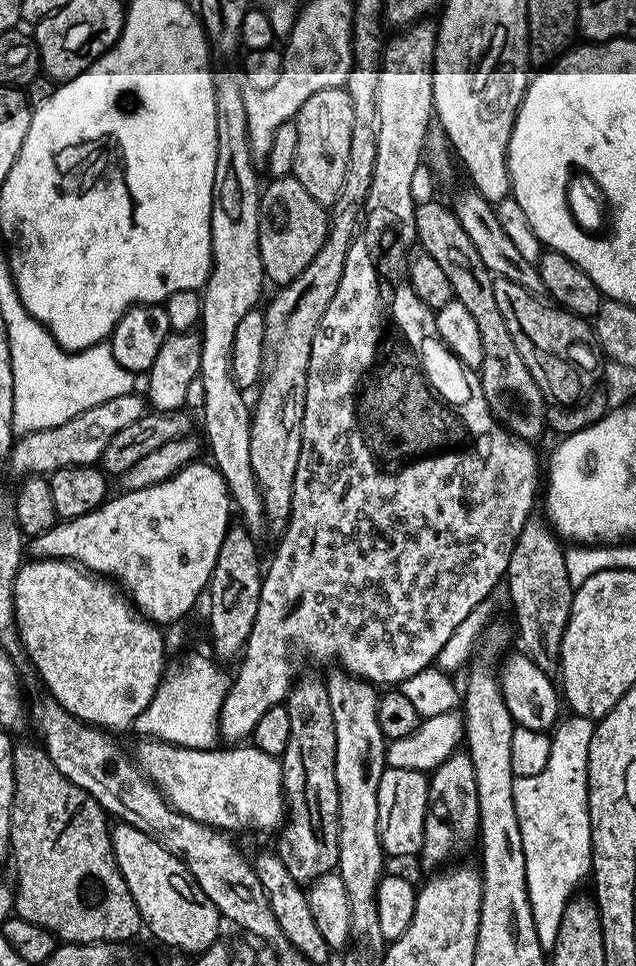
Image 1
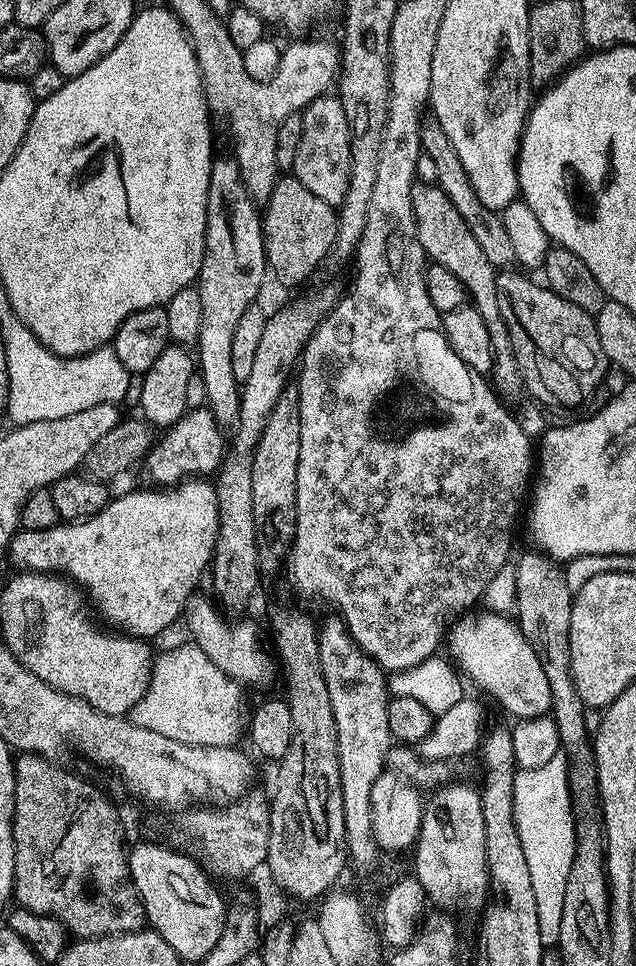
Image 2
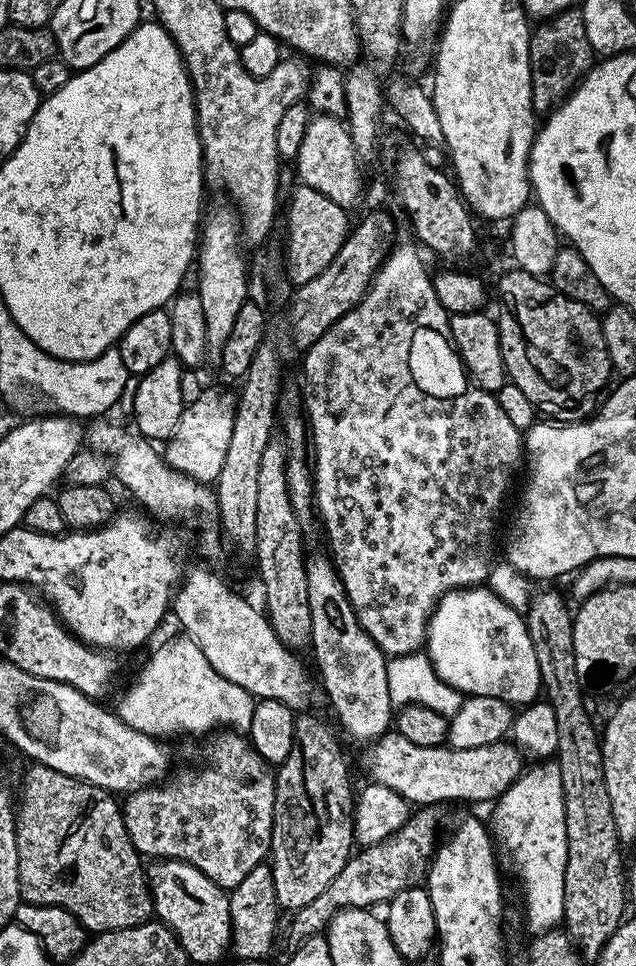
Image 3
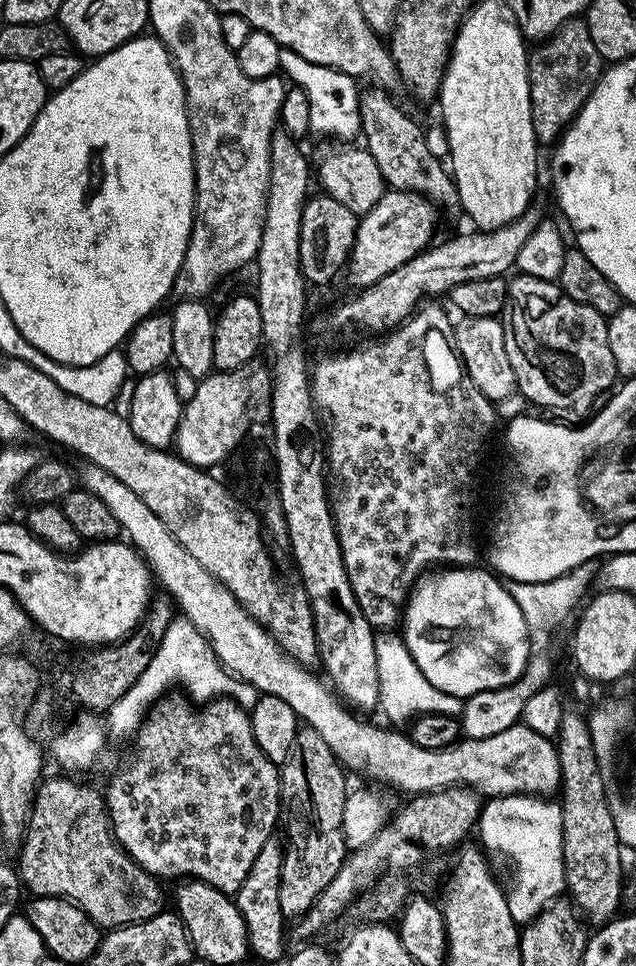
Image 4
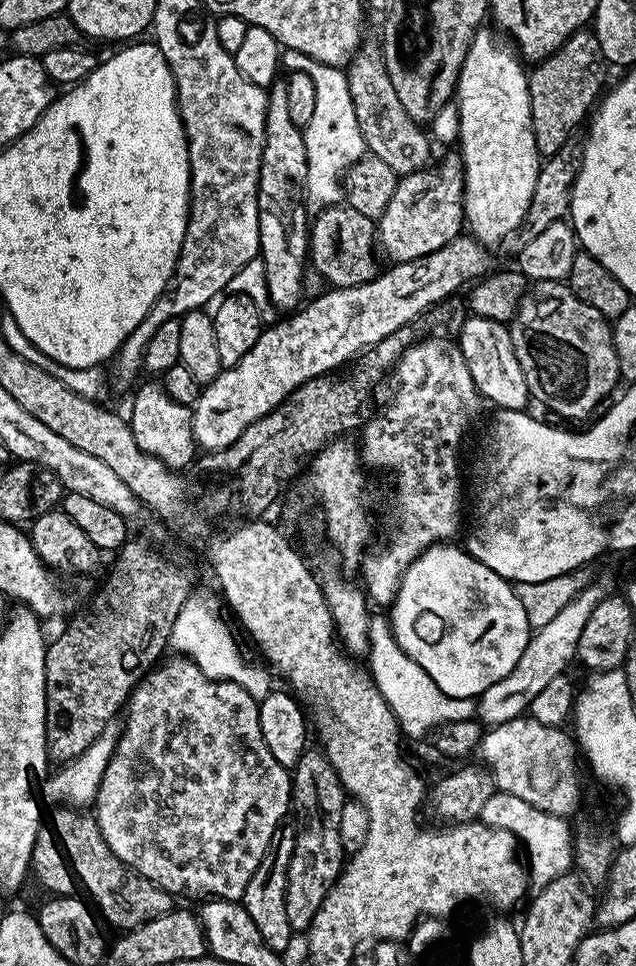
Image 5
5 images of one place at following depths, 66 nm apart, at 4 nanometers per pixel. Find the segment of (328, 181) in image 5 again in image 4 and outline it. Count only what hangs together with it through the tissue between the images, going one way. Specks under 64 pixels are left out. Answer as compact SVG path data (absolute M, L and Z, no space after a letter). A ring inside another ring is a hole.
M298 54L284 56L284 65L279 67L279 71L289 81L292 79L295 87L302 88L310 98L310 126L313 133L321 132L324 136L337 136L340 142L348 142L351 141L348 139L352 135L360 132L360 92L353 77L333 68L306 62L306 58Z

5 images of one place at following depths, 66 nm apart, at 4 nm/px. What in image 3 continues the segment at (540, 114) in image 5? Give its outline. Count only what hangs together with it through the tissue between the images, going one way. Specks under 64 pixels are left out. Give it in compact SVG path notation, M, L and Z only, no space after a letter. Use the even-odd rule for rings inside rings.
M579 7L567 8L557 16L549 16L543 22L531 29L530 38L530 86L532 87L532 111L536 114L547 114L556 108L572 92L584 78L584 73L592 69L594 53L590 42L586 38L586 26L584 25L584 14Z

